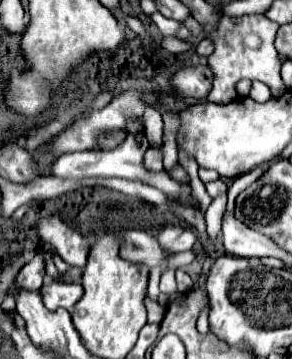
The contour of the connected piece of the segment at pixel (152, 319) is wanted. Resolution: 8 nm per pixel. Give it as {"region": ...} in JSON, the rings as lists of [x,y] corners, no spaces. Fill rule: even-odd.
{"region":[[[148,295],[145,297],[145,306],[147,309],[147,322],[160,324],[165,316],[166,309],[162,307],[158,302],[153,302],[148,297]]]}

